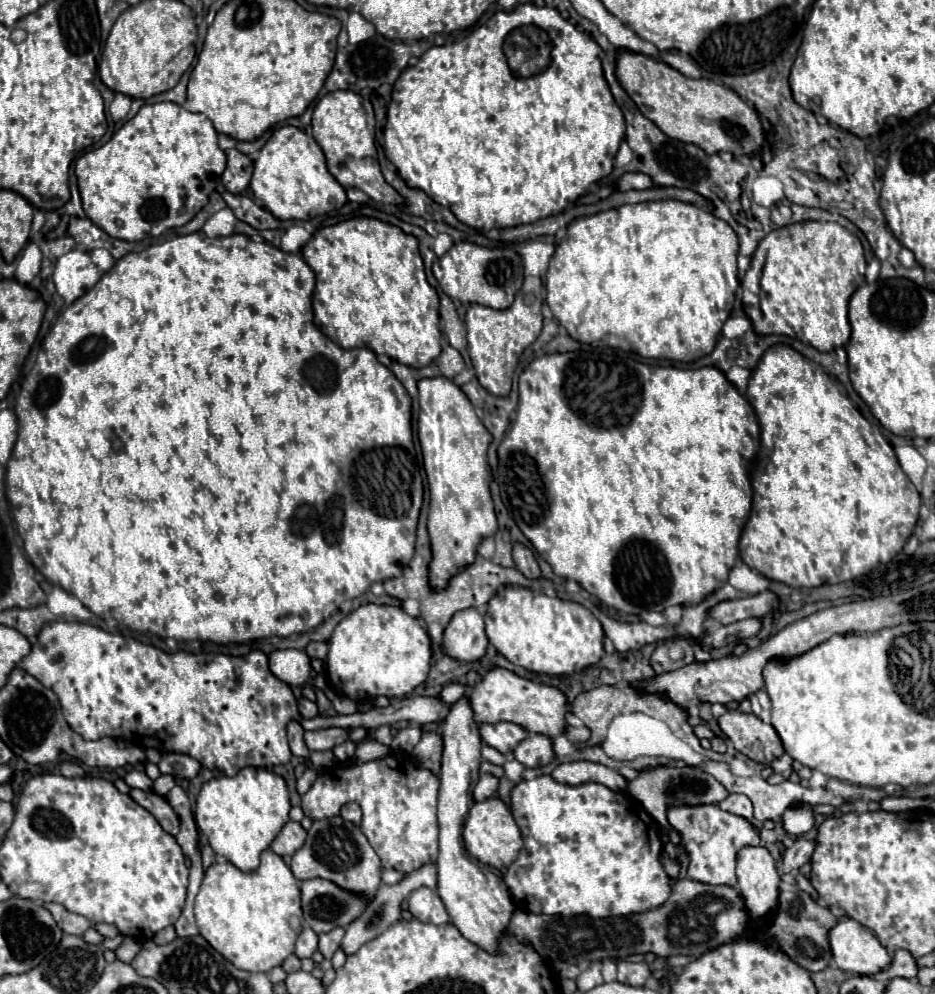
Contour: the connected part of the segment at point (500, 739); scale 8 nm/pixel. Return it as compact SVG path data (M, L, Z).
M497 722L497 724L481 724L483 742L501 754L513 752L515 746L527 736L527 732L513 722Z

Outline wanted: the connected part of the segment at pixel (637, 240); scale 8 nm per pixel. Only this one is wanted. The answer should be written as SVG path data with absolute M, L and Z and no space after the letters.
M659 200L659 202L643 202L643 204L625 204L613 210L605 210L593 216L577 218L569 224L567 236L559 242L555 248L555 254L549 262L549 268L545 272L545 302L551 308L553 316L559 320L559 324L567 330L567 334L583 344L591 344L597 348L617 348L625 352L635 352L643 358L655 358L655 360L677 360L677 362L695 362L707 354L713 352L717 338L721 336L721 328L725 320L729 318L735 302L735 290L739 288L739 276L737 276L737 234L733 228L711 214L705 208L699 208L695 204L679 202L679 200Z

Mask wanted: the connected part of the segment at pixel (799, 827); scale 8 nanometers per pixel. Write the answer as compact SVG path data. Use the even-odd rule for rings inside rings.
M809 804L791 806L789 810L783 812L781 820L783 820L785 832L789 832L793 836L801 836L801 834L809 832L813 828L813 824L815 824L815 820L813 820L813 808Z

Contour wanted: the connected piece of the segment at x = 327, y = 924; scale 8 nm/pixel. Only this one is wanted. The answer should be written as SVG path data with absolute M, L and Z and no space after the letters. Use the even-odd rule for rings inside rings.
M313 878L301 882L301 906L305 922L317 932L329 932L335 926L347 926L361 916L367 902L341 890L329 880Z

